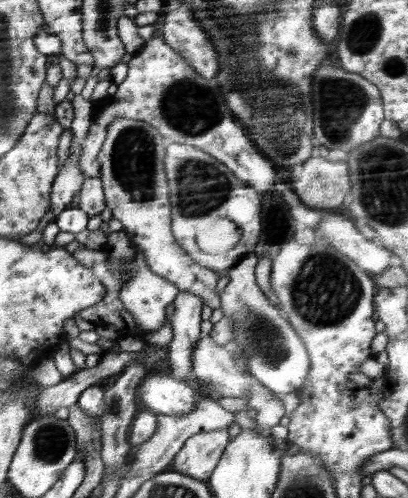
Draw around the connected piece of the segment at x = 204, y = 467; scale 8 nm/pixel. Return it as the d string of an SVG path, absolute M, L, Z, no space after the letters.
M228 429L204 431L186 440L176 453L170 469L192 478L206 481L214 472L216 463L225 454L230 434Z

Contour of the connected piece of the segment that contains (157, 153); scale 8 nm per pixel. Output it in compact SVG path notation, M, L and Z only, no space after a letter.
M116 117L112 123L96 162L100 164L105 200L113 218L122 222L122 230L130 234L132 244L142 249L144 260L154 274L172 282L180 290L197 295L204 305L219 309L221 298L216 292L216 284L223 277L222 273L198 264L173 236L173 206L164 164L168 141L146 121Z

